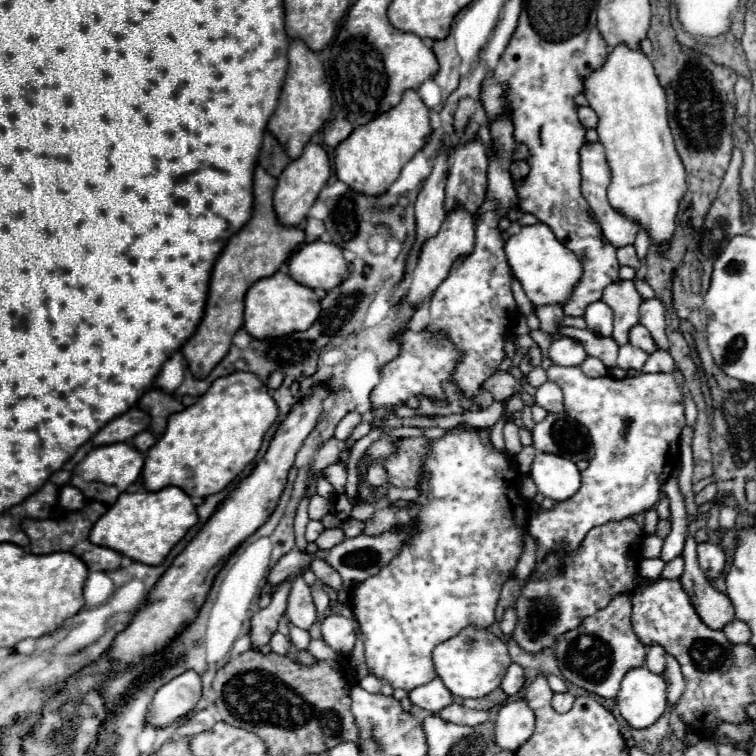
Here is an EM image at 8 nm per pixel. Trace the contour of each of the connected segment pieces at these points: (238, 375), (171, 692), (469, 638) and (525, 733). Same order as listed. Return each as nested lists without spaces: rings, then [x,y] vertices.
[[[234,372],[212,382],[208,392],[192,406],[168,420],[162,438],[146,452],[142,480],[148,490],[176,486],[188,496],[206,498],[222,492],[254,458],[278,406],[268,388],[250,372]]]
[[[188,670],[168,684],[164,684],[150,706],[148,724],[154,728],[166,728],[186,716],[202,696],[202,682],[194,670]]]
[[[476,626],[462,628],[456,636],[438,644],[432,652],[432,664],[436,676],[458,698],[482,698],[494,692],[500,686],[510,662],[512,660],[508,656],[506,644],[490,630]]]
[[[512,700],[494,718],[494,742],[500,750],[516,752],[534,732],[534,712],[524,700]]]

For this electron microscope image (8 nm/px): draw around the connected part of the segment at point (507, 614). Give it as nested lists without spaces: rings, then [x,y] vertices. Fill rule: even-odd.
[[[506,608],[504,610],[504,616],[502,616],[502,620],[500,620],[500,630],[506,634],[506,636],[512,636],[512,630],[514,630],[514,626],[516,626],[516,614],[514,614],[514,610],[512,608]]]

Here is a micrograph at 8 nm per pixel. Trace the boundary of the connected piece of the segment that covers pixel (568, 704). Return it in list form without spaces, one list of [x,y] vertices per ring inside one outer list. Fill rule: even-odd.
[[[564,692],[564,694],[554,694],[554,698],[552,698],[552,708],[556,710],[556,712],[568,712],[570,708],[572,708],[572,704],[574,704],[574,696],[570,694],[570,692]]]

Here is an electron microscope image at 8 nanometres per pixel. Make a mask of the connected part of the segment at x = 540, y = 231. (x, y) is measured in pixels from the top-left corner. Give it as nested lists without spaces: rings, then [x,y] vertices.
[[[538,222],[534,226],[522,226],[516,234],[508,238],[504,250],[514,278],[522,284],[534,308],[540,308],[544,304],[564,306],[564,300],[568,300],[572,288],[578,284],[582,276],[582,264],[576,258],[576,254],[568,250],[562,242],[558,242],[546,224]]]

